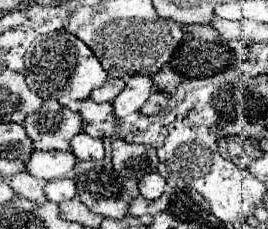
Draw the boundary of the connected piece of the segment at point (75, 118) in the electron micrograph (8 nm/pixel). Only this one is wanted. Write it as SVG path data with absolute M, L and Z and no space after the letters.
M46 100L38 112L34 112L32 116L26 116L26 120L22 122L28 138L32 140L32 146L34 150L68 150L68 142L82 132L82 118L68 110L68 108L62 108L56 100Z

